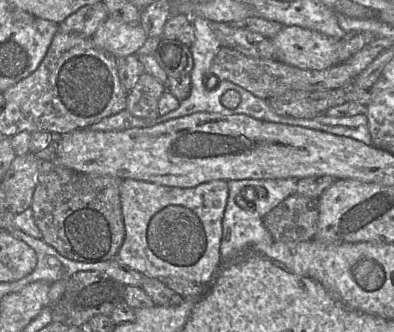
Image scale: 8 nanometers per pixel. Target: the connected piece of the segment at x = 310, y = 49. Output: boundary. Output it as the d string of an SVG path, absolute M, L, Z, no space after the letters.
M286 26L272 41L277 59L300 68L323 70L339 64L340 41L299 26Z

